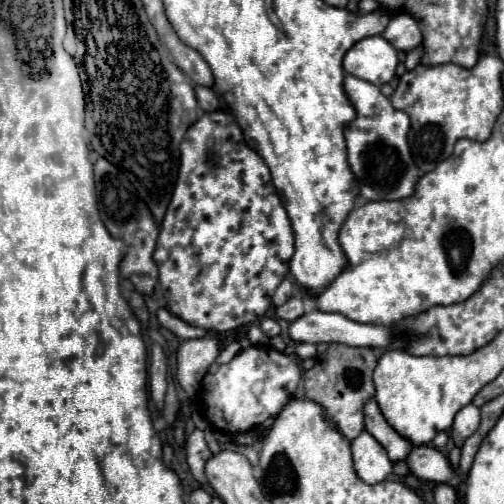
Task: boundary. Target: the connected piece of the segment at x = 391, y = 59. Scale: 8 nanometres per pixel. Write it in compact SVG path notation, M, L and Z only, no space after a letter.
M381 35L365 37L357 41L343 59L343 69L349 75L365 79L377 87L389 83L395 77L399 55L393 45Z

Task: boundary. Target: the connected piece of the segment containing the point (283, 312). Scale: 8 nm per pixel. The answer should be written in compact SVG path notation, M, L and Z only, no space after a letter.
M291 297L291 299L287 299L283 305L279 305L279 307L275 307L275 315L279 317L279 319L285 319L285 321L295 321L297 317L301 317L305 313L305 307L303 307L303 299L301 297Z

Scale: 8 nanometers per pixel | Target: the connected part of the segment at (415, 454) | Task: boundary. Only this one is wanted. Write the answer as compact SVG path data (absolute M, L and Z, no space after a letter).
M427 445L413 447L407 457L407 465L411 473L423 481L445 483L451 487L463 483L463 477L451 467L447 457L435 447L427 447Z

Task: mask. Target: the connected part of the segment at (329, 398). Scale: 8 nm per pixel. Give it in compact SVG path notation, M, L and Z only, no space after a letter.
M335 343L329 347L317 345L317 355L321 355L321 361L317 361L313 369L305 373L305 397L321 403L337 429L347 439L355 439L363 431L363 407L369 399L375 397L373 369L377 365L377 357L369 347L347 347Z

